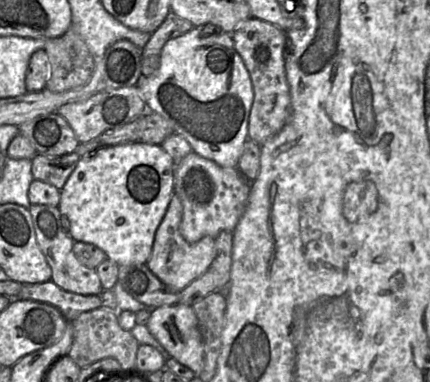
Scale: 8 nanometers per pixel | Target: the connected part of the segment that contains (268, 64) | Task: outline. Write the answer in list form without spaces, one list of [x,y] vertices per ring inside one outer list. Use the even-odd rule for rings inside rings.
[[[249,18],[235,28],[231,37],[253,86],[254,99],[249,116],[248,140],[262,145],[279,133],[291,116],[290,89],[284,62],[286,32],[266,21]]]

